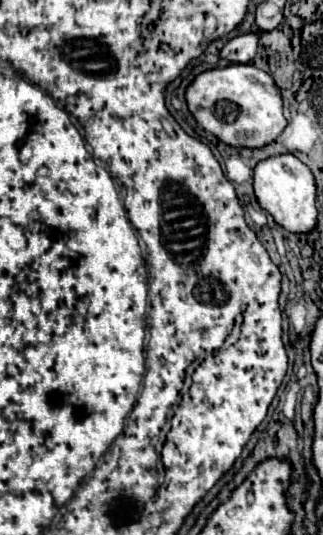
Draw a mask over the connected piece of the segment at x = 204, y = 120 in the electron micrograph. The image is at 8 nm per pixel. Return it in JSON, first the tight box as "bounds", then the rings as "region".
{"bounds":[186,64,286,148],"region":[[[230,64],[200,74],[186,90],[186,100],[196,122],[224,144],[236,148],[262,148],[286,128],[280,88],[272,76],[252,64]]]}

